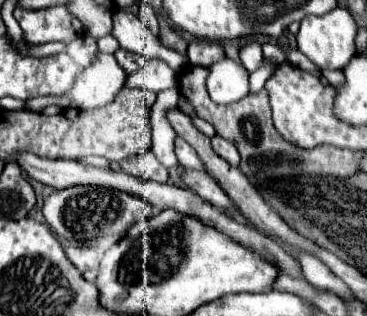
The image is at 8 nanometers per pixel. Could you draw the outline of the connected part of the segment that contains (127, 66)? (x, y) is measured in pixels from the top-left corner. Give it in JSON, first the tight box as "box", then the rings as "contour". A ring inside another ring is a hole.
{"box":[115,48,147,76],"contour":[[[121,48],[115,52],[115,58],[117,58],[119,66],[125,70],[125,74],[127,74],[127,76],[135,74],[141,66],[145,66],[145,64],[147,64],[147,60],[143,60],[139,54],[125,52],[125,50],[121,50]]]}

